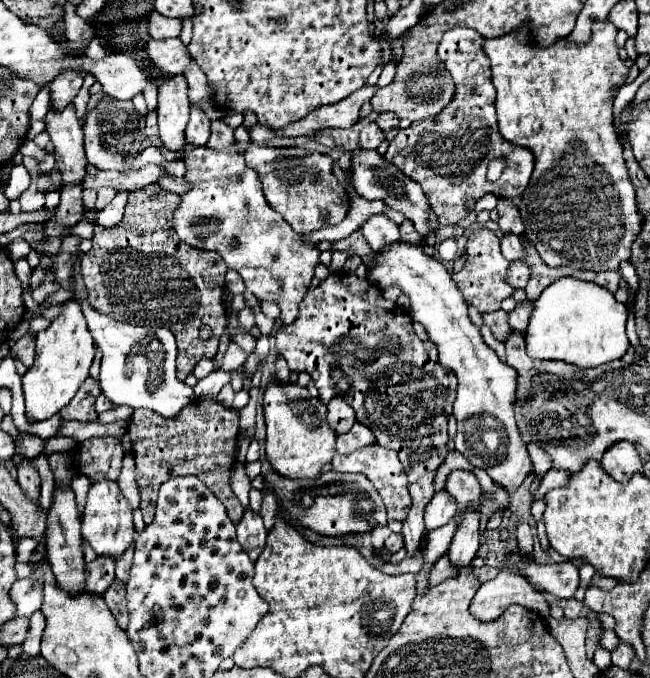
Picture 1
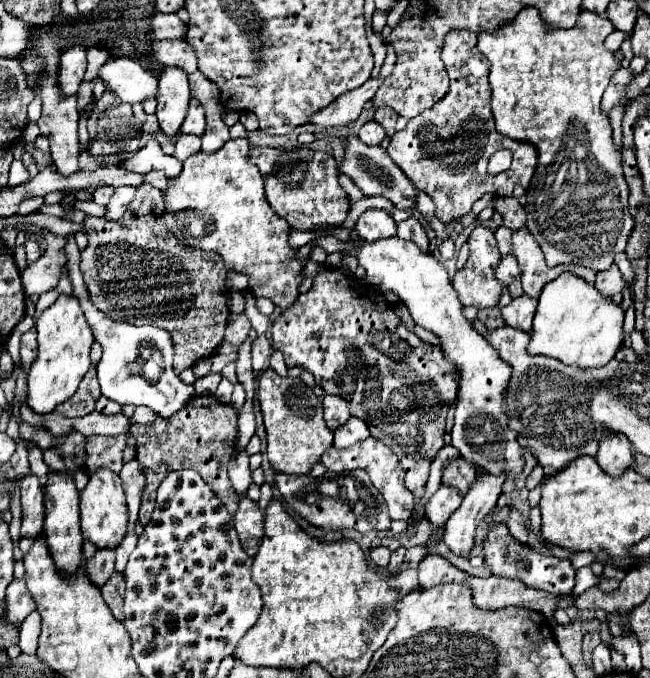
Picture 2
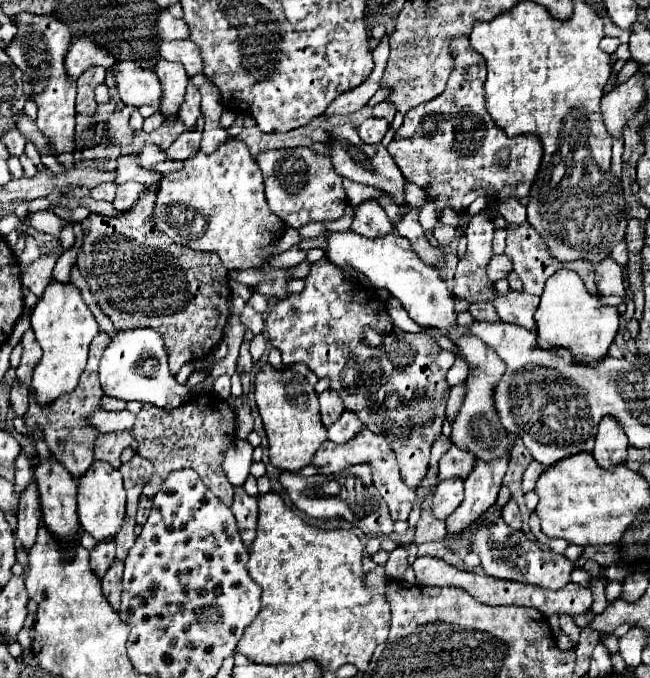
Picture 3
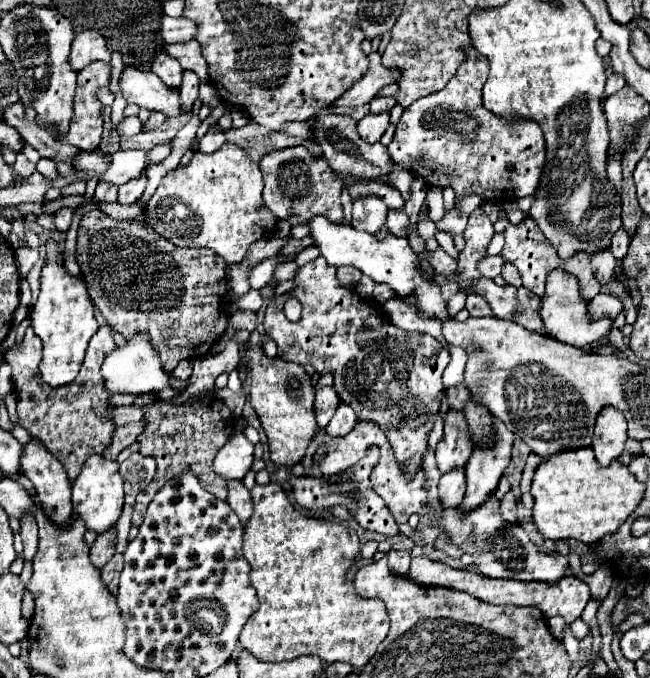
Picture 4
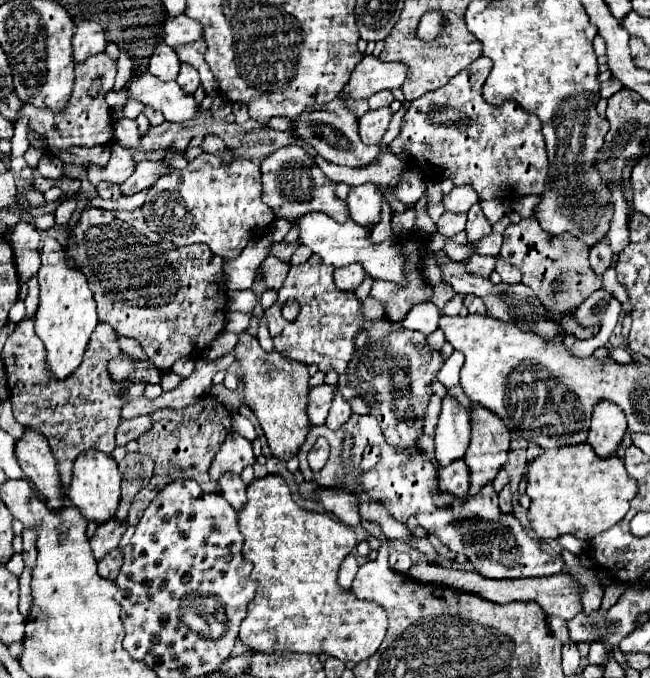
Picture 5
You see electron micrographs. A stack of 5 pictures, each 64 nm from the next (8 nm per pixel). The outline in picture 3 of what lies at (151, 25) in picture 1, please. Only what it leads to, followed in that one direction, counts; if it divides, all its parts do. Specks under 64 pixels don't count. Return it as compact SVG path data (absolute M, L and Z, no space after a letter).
M162 12L158 18L158 36L162 40L188 40L190 26L184 20L178 20L170 16L168 12Z

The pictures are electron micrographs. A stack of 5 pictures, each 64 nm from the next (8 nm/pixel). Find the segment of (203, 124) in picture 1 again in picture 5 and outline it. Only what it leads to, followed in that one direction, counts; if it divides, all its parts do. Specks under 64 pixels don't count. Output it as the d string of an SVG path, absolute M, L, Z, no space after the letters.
M182 62L182 64L180 64L180 72L178 72L176 82L184 88L184 92L194 94L194 90L196 90L196 88L198 88L198 84L200 84L200 78L198 78L196 68L192 68L190 64Z

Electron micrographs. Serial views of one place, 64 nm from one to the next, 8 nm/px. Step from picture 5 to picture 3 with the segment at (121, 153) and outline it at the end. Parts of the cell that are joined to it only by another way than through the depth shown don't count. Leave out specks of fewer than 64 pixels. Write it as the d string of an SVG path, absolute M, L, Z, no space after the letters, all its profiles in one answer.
M126 154L126 156L118 156L116 160L116 184L122 184L122 182L128 182L128 180L136 180L136 182L142 182L146 186L152 186L152 184L158 184L158 178L152 176L148 170L144 170L138 162L138 154Z

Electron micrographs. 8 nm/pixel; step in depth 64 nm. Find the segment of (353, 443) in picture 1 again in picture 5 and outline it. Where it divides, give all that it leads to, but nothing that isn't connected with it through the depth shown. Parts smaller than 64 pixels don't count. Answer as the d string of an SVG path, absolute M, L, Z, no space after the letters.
M334 388L332 406L330 406L330 412L328 412L328 418L326 418L328 428L338 428L340 424L344 424L344 420L348 420L350 414L352 414L352 410L350 410L348 400L340 394L338 388Z

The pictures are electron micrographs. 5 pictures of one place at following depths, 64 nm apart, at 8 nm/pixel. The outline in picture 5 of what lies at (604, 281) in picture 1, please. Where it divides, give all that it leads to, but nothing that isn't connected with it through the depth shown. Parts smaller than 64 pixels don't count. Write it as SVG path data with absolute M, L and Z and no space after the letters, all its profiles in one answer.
M606 238L590 248L590 264L596 274L602 274L612 264L612 250Z

